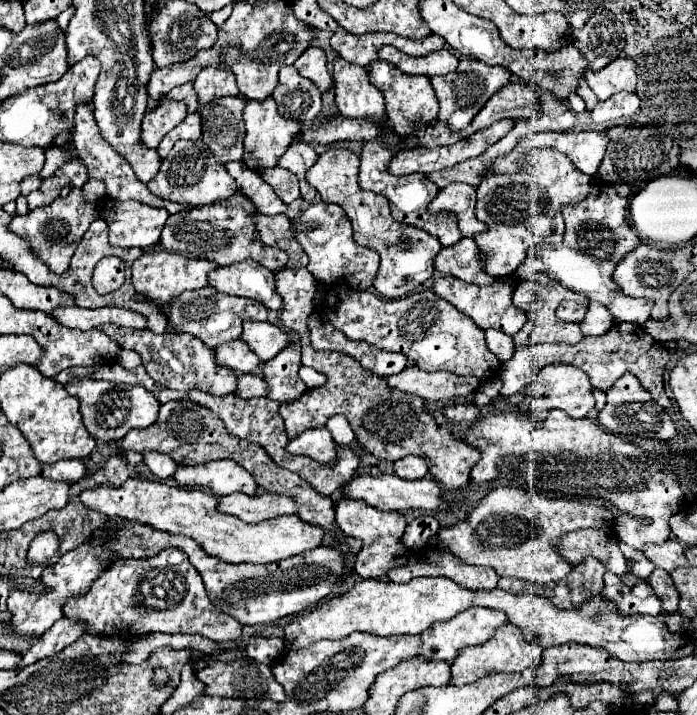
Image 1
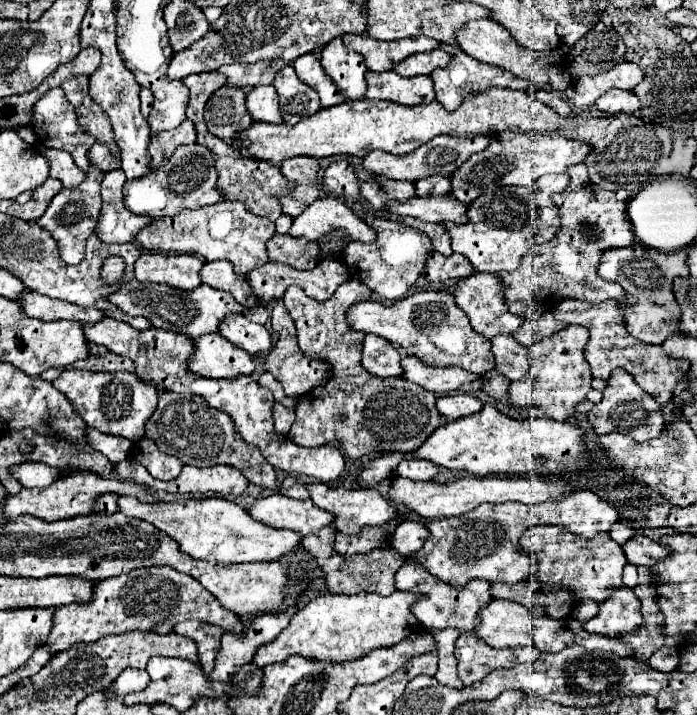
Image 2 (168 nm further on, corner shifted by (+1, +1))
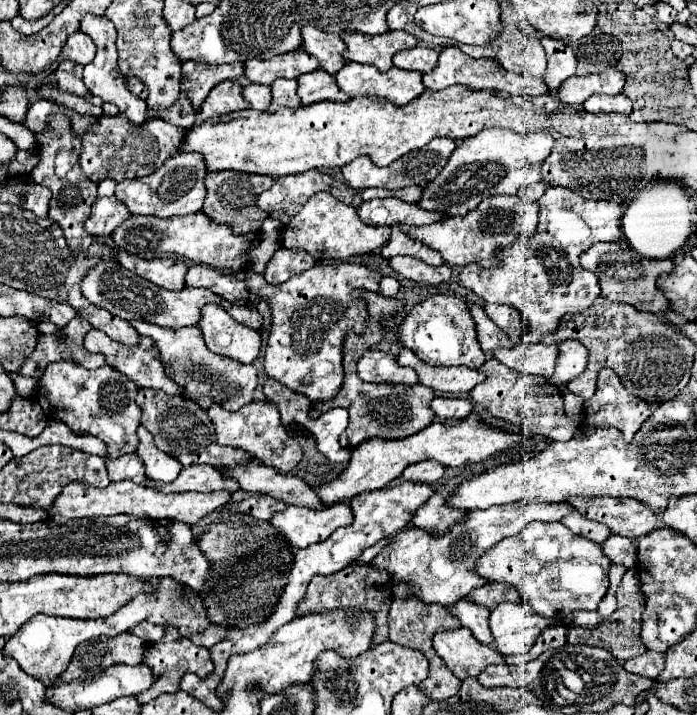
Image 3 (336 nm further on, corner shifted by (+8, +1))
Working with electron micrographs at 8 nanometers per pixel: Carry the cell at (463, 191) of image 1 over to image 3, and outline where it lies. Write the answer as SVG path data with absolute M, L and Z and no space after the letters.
M371 199L359 205L359 217L367 225L429 225L433 221L441 221L441 213L427 213L425 209L417 207L417 203L405 203L401 199Z

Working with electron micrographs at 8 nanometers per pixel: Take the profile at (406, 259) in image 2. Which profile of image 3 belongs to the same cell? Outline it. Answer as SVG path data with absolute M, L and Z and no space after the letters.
M383 277L379 285L379 293L385 297L395 297L399 291L399 281L395 277Z

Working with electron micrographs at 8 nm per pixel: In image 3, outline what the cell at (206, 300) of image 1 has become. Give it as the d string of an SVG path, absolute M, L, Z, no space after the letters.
M101 261L95 269L89 269L89 273L85 273L85 279L81 279L81 293L93 305L111 311L113 315L117 315L125 321L143 319L143 321L149 321L149 323L155 323L161 327L171 327L171 329L197 325L197 321L201 319L201 307L207 303L221 305L235 321L239 321L251 329L261 329L261 323L263 323L263 317L259 315L259 311L253 311L249 307L231 305L229 301L213 295L213 291L209 291L209 289L193 289L193 287L183 287L181 291L157 289L157 285L153 285L151 281L147 281L143 277L129 273L117 261Z

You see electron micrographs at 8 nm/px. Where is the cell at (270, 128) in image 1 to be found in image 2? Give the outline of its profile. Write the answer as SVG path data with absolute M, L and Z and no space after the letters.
M272 85L254 87L246 95L246 107L252 117L252 123L282 123L278 111L278 95Z

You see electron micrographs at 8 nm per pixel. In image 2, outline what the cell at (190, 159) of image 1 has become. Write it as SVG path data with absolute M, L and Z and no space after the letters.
M198 143L180 145L164 167L148 173L146 177L124 183L124 203L136 215L160 219L166 215L176 215L184 209L216 205L220 199L224 199L224 193L218 189L216 181L218 171L214 167L214 153Z

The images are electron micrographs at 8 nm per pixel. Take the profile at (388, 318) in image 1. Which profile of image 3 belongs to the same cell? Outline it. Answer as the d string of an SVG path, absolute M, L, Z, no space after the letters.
M433 295L415 305L399 325L399 337L403 347L409 347L421 361L429 365L465 365L469 369L479 369L479 365L487 359L475 337L475 321L469 307L463 299L453 295Z

